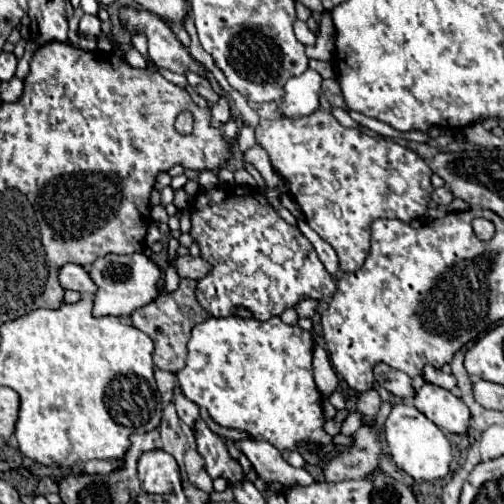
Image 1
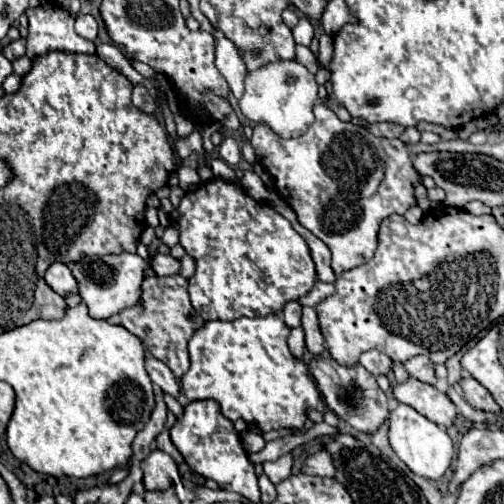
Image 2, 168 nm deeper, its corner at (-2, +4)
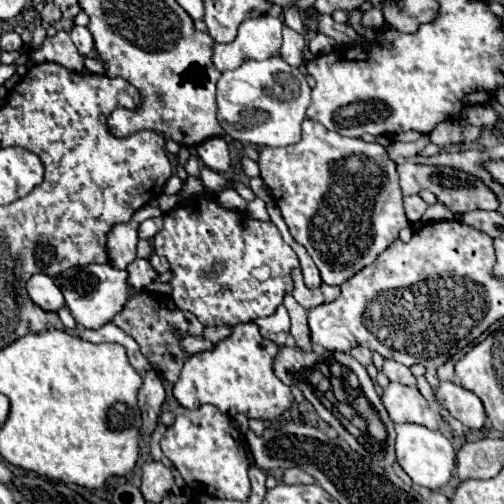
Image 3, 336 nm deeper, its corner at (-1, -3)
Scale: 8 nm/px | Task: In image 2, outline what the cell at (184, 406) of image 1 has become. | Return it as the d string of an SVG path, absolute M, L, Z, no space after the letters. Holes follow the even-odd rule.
M145 351L145 369L147 369L151 381L157 383L165 393L171 393L175 397L179 395L179 383L173 377L171 369L167 369L167 365L161 363L159 359L155 359L149 351Z

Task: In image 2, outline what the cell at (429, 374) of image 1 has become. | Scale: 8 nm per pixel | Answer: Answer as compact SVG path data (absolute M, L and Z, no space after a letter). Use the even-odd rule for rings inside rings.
M417 355L417 357L411 357L409 361L403 363L405 371L413 377L413 379L419 379L423 383L429 383L433 385L437 379L435 379L435 373L433 373L433 367L431 367L431 359L429 357L423 357L423 355Z

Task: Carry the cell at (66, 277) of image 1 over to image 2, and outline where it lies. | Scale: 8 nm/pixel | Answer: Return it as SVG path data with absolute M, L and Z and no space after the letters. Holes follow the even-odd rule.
M59 263L51 265L51 267L45 271L43 279L45 279L45 283L47 283L57 295L61 295L61 297L67 297L67 295L71 295L71 293L77 293L75 279L71 277L71 271L69 271L67 265L59 265Z

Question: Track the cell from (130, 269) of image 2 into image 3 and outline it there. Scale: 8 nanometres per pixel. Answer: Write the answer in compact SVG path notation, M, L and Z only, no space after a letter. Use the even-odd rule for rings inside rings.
M110 262L72 268L58 276L56 284L60 286L66 298L66 306L70 308L76 322L86 328L100 328L102 324L110 322L126 306L128 300L128 272L114 268Z

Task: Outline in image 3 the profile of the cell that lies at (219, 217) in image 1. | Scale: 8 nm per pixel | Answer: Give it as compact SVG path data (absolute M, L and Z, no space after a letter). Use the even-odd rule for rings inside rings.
M198 196L194 200L184 200L172 212L164 216L164 228L154 236L154 250L158 256L166 256L170 268L174 272L172 284L172 298L176 298L176 306L182 310L192 312L204 326L222 326L222 324L240 324L252 322L256 318L266 318L276 312L282 304L284 294L294 290L292 270L298 268L296 252L282 240L276 224L272 220L262 222L254 220L246 212L234 212L216 200L216 196ZM268 266L272 270L266 282L254 278L250 272L252 268Z

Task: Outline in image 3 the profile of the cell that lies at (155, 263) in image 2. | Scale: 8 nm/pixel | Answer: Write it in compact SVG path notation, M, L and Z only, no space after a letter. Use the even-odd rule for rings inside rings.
M136 258L126 270L128 270L128 282L134 288L148 288L158 276L154 266L148 260L142 260L142 258Z

